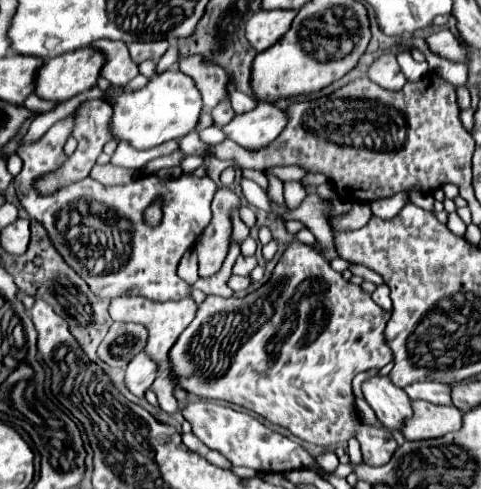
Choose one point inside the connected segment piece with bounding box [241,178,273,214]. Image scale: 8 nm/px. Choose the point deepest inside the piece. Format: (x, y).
(254, 194)

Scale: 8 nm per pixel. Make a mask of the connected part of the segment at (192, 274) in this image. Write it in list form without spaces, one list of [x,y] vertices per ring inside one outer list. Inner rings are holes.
[[[189,250],[181,262],[179,262],[179,278],[185,280],[187,284],[197,282],[197,258],[195,258],[195,250]]]

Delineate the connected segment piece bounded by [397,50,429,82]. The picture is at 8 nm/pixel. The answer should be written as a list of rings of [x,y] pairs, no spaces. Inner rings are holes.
[[[407,50],[397,54],[397,62],[399,62],[399,66],[401,66],[401,70],[403,70],[403,74],[405,74],[405,78],[407,78],[409,82],[419,80],[419,78],[421,78],[421,76],[423,76],[423,74],[429,70],[427,62],[423,62],[423,64],[415,62]]]

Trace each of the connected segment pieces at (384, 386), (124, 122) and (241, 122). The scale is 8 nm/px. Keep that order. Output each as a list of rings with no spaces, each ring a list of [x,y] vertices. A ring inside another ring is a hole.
[[[375,376],[363,384],[363,394],[367,404],[373,408],[375,416],[387,430],[401,432],[405,426],[405,420],[413,416],[411,400],[405,394],[405,390],[395,388],[389,380],[389,376]]]
[[[171,68],[149,80],[149,84],[137,92],[125,94],[121,88],[113,86],[107,90],[107,94],[117,102],[111,120],[113,136],[117,140],[129,140],[137,150],[155,148],[169,140],[181,140],[197,128],[203,110],[203,100],[195,82],[177,68]]]
[[[259,104],[255,110],[237,114],[227,126],[223,126],[223,132],[229,140],[245,146],[267,146],[267,142],[275,140],[283,126],[287,124],[287,116],[283,110],[275,108],[273,104]]]

